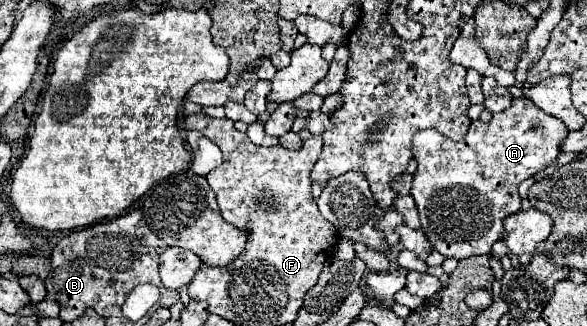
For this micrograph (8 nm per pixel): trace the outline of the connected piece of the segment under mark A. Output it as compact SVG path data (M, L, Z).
M520 97L514 99L510 109L496 113L490 123L480 119L472 121L466 137L462 141L450 141L436 129L424 129L414 135L414 157L418 159L418 169L414 173L412 191L410 195L416 201L422 231L426 233L430 245L440 251L444 257L466 259L472 255L488 255L490 247L504 237L502 221L510 215L520 211L520 195L518 185L532 177L534 173L550 167L560 153L560 145L568 135L568 127L548 115L542 113L530 99Z

